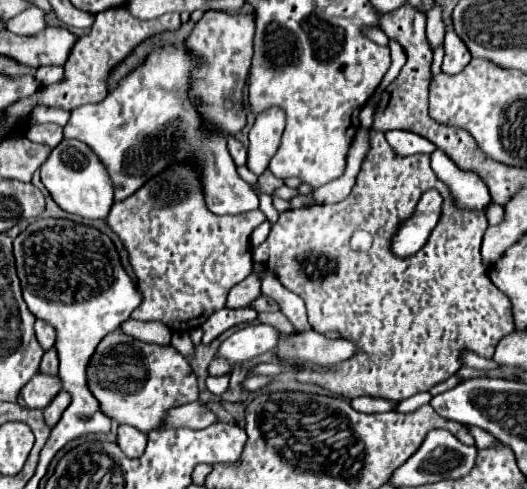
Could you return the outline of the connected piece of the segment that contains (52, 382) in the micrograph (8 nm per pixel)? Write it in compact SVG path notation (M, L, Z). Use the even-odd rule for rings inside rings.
M36 374L20 392L18 404L24 408L46 408L52 398L62 390L60 376L48 376L48 374Z

